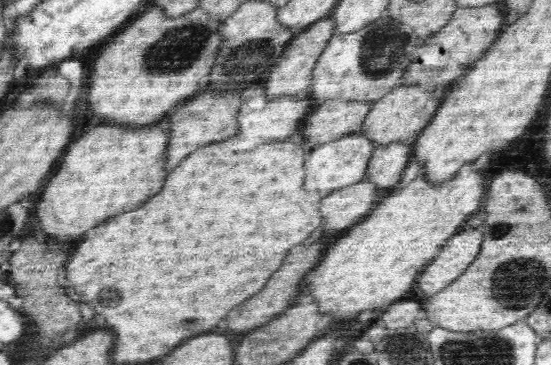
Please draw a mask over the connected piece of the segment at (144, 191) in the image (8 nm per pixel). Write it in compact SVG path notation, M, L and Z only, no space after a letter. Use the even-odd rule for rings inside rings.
M100 125L84 133L76 143L70 143L66 155L62 157L62 165L58 173L48 181L44 187L40 201L36 205L36 219L40 225L40 235L51 238L56 242L70 243L82 237L88 229L100 225L108 217L122 215L126 211L138 209L150 197L154 197L160 187L164 185L164 155L166 155L166 141L168 131L160 125L150 125L146 129L128 129L128 127L114 127L114 125Z

